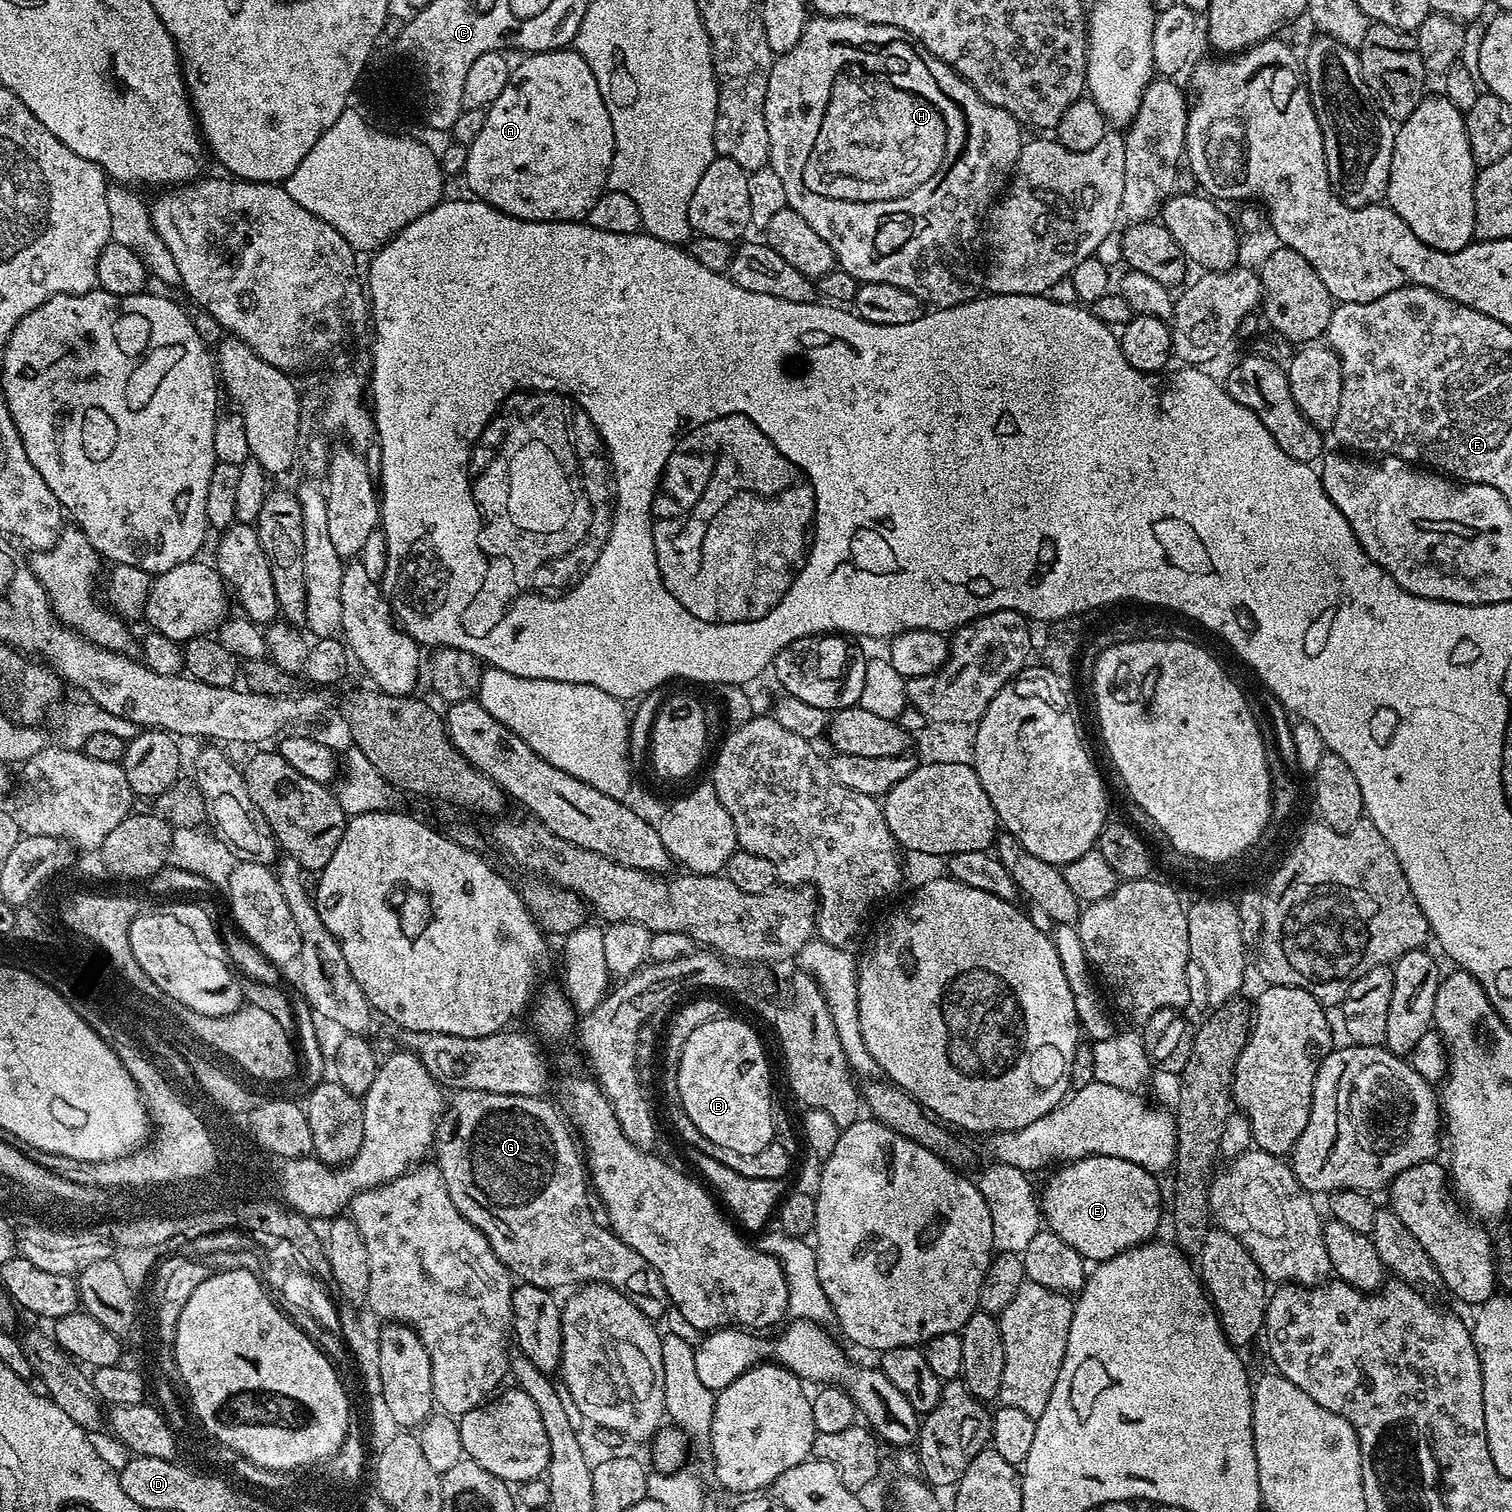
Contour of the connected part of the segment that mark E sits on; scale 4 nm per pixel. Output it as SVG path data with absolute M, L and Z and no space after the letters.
M1083 1156L1080 1160L1073 1160L1065 1163L1052 1177L1048 1180L1048 1185L1044 1188L1044 1193L1039 1193L1040 1210L1042 1213L1043 1223L1046 1225L1047 1231L1058 1234L1058 1238L1062 1238L1062 1242L1066 1242L1070 1246L1074 1246L1074 1250L1078 1250L1078 1254L1084 1257L1088 1262L1099 1262L1101 1260L1109 1260L1118 1254L1122 1254L1131 1248L1137 1248L1139 1244L1147 1244L1157 1235L1156 1232L1160 1228L1160 1188L1156 1185L1157 1177L1153 1173L1147 1172L1141 1164L1134 1162L1126 1162L1126 1158L1110 1158L1109 1156Z

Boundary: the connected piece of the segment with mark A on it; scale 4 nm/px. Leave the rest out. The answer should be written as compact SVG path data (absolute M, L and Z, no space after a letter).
M571 47L557 48L555 52L533 52L523 57L520 65L513 67L508 73L506 90L494 98L494 102L488 105L482 130L478 138L467 145L468 157L462 171L463 178L468 179L468 188L473 197L486 201L498 211L504 212L507 216L513 216L519 220L570 220L580 222L585 219L591 207L598 202L599 198L608 188L608 171L612 165L612 159L616 153L614 142L614 126L610 122L610 114L606 110L606 102L602 102L602 90L598 90L598 82L590 66L586 66L586 58L582 58L579 52Z

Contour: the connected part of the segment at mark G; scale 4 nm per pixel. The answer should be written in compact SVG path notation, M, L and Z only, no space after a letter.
M465 1088L453 1091L451 1095L450 1103L445 1107L436 1126L434 1137L434 1156L436 1152L436 1157L434 1157L434 1163L440 1169L442 1182L446 1182L450 1202L454 1202L454 1206L458 1206L458 1214L462 1214L462 1218L466 1218L466 1222L470 1222L478 1230L482 1230L486 1242L490 1242L494 1254L504 1263L504 1267L512 1273L513 1277L517 1281L533 1284L545 1290L564 1288L567 1284L578 1286L583 1282L609 1284L614 1290L618 1290L623 1296L630 1298L630 1302L634 1302L634 1306L638 1306L638 1310L642 1310L642 1314L646 1314L648 1320L660 1322L660 1319L667 1312L670 1312L670 1301L666 1294L666 1286L662 1286L662 1278L658 1274L658 1270L654 1270L654 1266L650 1266L650 1262L646 1262L646 1258L642 1258L642 1254L638 1254L638 1250L630 1250L630 1246L626 1246L626 1242L622 1242L622 1238L614 1235L611 1228L605 1226L601 1221L601 1225L596 1221L596 1216L592 1213L591 1206L588 1205L590 1188L586 1183L586 1166L561 1109L555 1103L552 1105L550 1101L544 1100L545 1098L540 1096L494 1094L486 1090L466 1090Z

